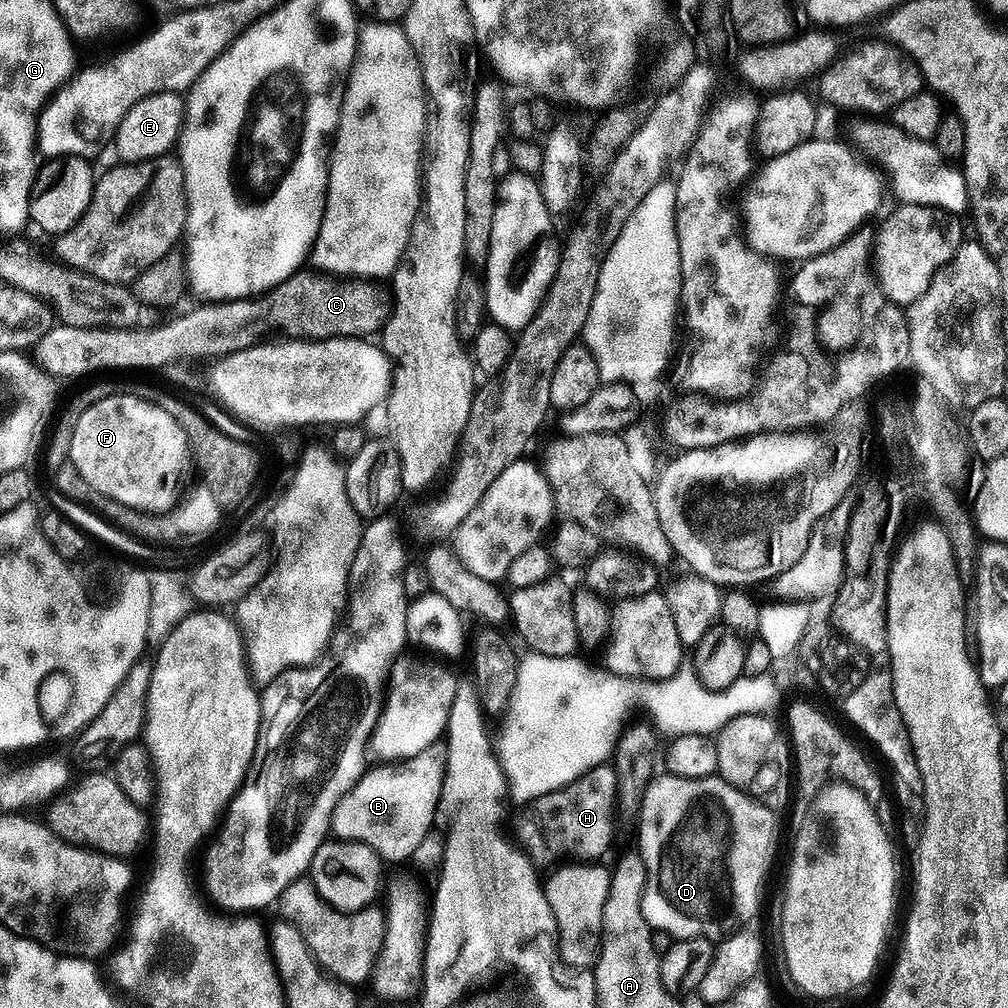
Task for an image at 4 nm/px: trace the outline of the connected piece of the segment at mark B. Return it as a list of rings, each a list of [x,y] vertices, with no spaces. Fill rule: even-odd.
[[[437,742],[405,760],[380,762],[377,765],[377,768],[369,767],[364,777],[340,799],[332,812],[330,832],[335,839],[353,840],[370,846],[381,861],[404,860],[419,850],[420,843],[427,838],[428,831],[432,828],[436,807],[441,807],[445,769],[448,767],[448,750],[443,743]]]

